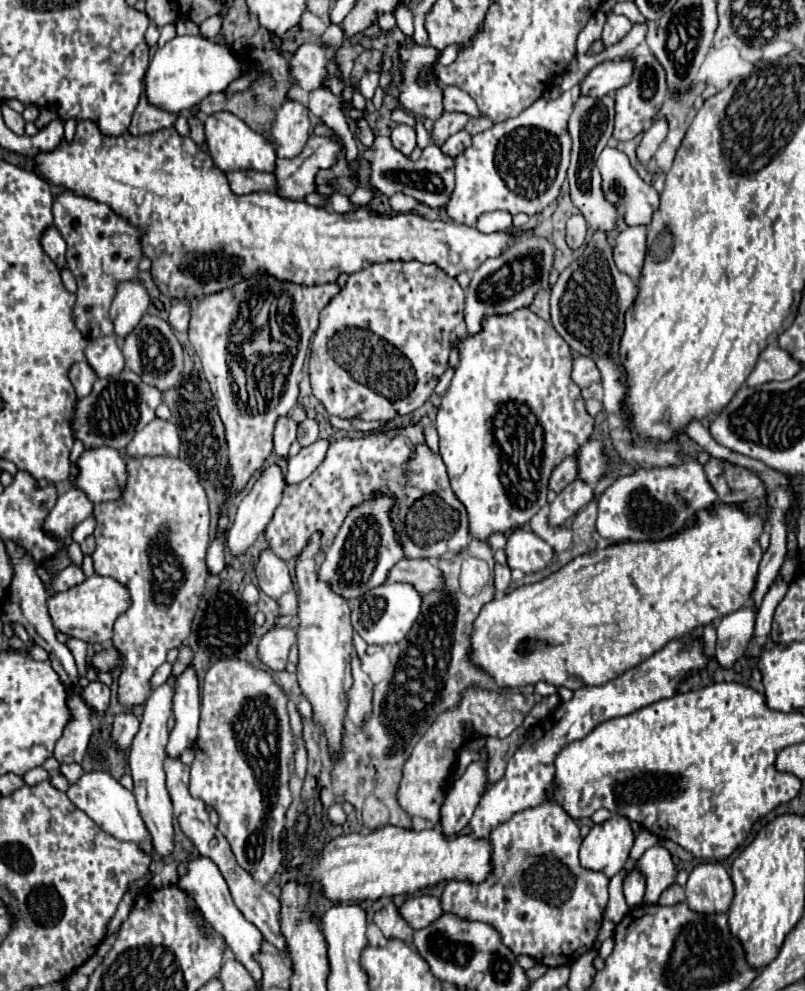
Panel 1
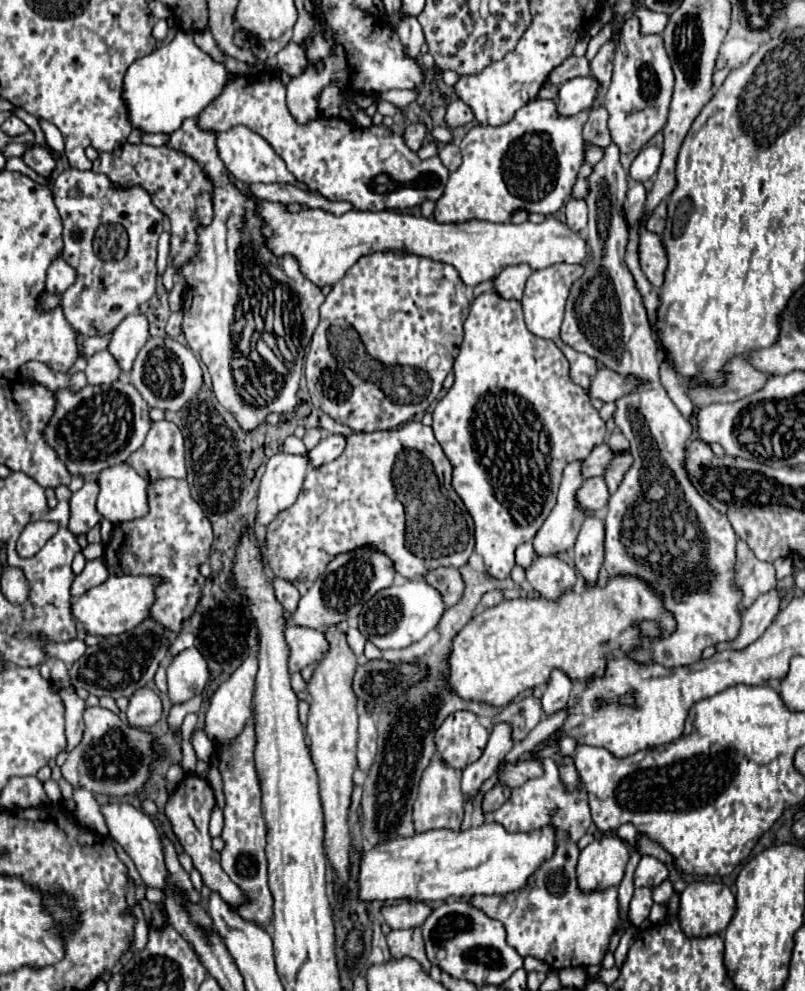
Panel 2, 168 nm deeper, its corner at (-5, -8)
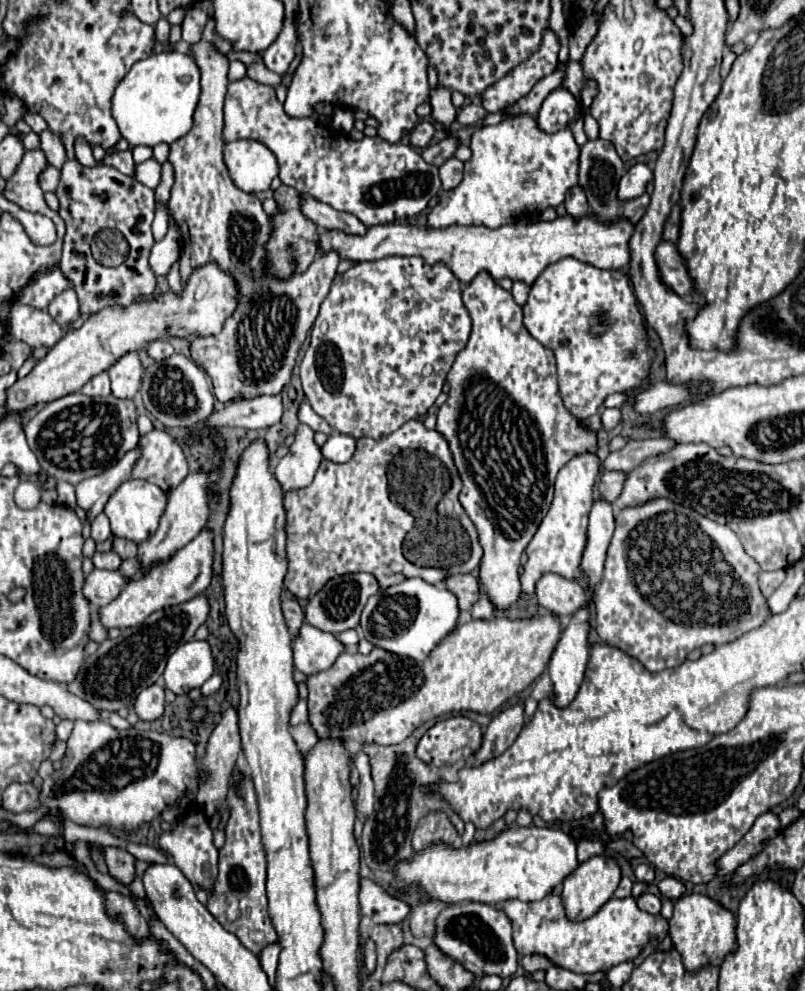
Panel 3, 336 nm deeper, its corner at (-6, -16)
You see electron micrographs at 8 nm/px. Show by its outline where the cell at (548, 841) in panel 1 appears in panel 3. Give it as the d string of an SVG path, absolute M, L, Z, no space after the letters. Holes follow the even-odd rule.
M558 890L550 892L538 902L500 902L498 910L504 912L512 922L514 946L520 956L540 954L546 956L552 964L576 974L610 970L620 962L632 960L652 936L658 936L662 940L668 930L668 922L660 914L652 916L648 912L642 912L632 896L622 900L610 898L592 918L582 922L574 922L564 914Z

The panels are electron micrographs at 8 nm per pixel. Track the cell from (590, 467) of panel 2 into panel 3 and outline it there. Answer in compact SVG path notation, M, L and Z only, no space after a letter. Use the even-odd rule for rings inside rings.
M660 438L660 440L630 440L622 450L610 452L608 458L602 462L606 472L630 472L636 468L644 458L666 452L674 446L674 440Z

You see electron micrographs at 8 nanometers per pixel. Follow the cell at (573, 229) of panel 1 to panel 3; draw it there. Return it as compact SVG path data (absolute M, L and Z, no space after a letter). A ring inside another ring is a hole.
M580 186L570 188L570 192L566 194L566 202L564 202L564 206L566 206L568 216L574 216L574 220L580 220L582 216L588 214L586 196L584 196L584 192L582 192Z

